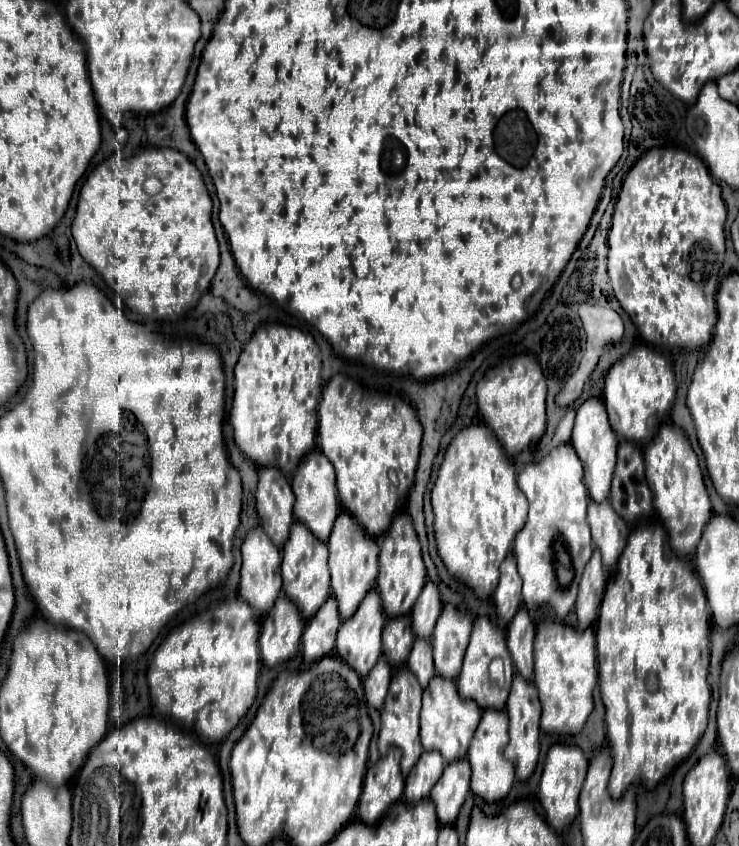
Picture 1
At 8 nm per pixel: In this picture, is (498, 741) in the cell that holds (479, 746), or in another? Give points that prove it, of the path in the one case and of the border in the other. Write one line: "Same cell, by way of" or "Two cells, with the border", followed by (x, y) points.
Same cell, by way of (488, 742)

